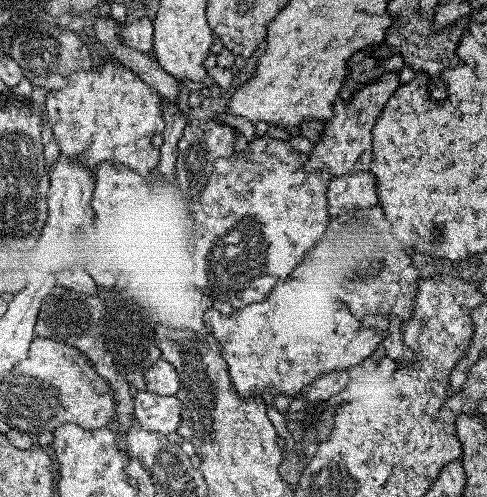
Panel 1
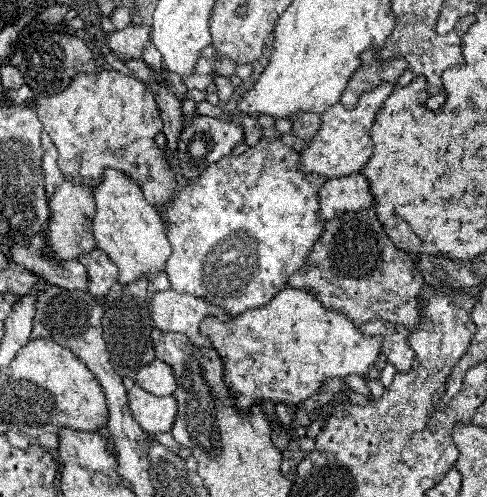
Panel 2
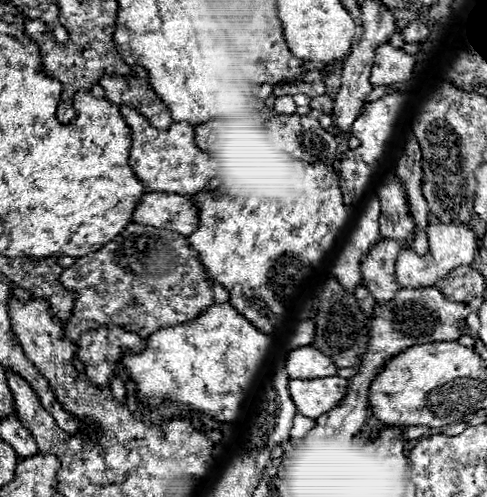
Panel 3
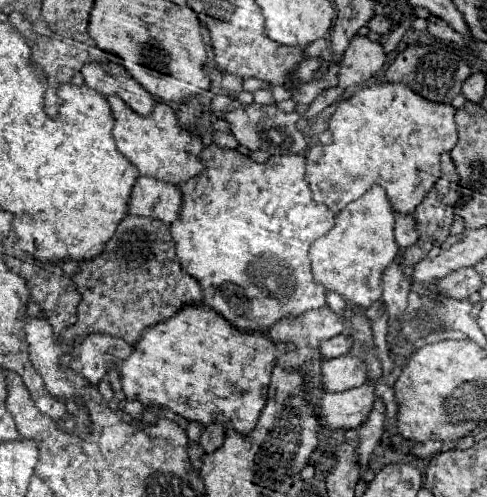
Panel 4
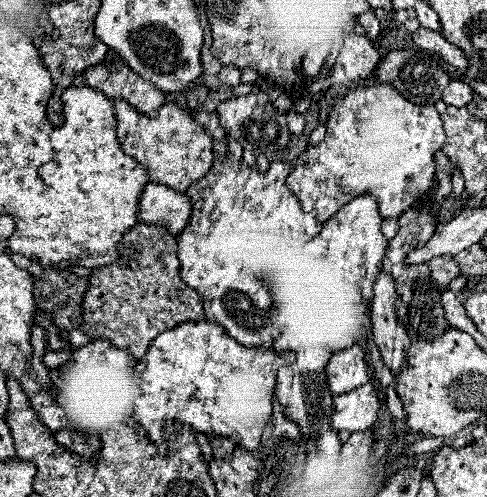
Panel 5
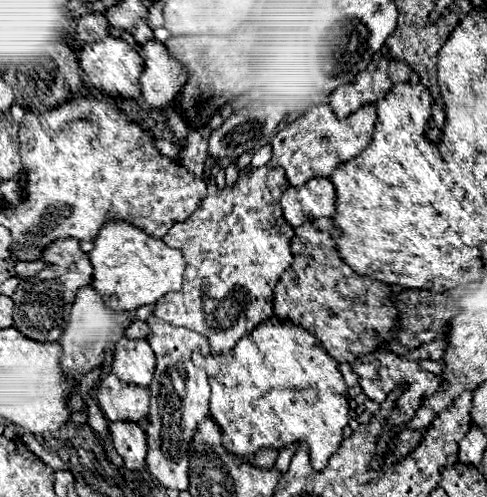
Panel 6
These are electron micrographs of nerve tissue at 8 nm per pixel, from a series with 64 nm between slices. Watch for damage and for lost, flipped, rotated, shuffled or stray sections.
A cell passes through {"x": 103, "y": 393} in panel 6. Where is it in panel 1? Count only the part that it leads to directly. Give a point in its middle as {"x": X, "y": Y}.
{"x": 157, "y": 414}

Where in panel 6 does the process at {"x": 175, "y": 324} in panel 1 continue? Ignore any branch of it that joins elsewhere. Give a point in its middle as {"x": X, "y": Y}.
{"x": 179, "y": 398}

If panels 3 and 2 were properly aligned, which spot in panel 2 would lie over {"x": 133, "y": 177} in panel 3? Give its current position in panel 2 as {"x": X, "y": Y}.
{"x": 367, "y": 161}

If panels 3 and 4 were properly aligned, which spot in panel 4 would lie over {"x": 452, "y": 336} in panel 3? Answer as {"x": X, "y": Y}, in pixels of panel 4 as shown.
{"x": 453, "y": 332}

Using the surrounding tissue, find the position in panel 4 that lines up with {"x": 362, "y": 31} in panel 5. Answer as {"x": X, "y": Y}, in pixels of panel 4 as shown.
{"x": 370, "y": 38}

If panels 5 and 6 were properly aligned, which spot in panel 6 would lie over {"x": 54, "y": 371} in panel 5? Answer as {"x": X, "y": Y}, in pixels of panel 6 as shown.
{"x": 431, "y": 378}

